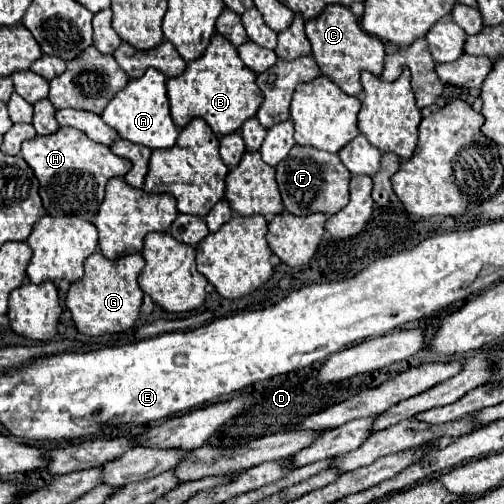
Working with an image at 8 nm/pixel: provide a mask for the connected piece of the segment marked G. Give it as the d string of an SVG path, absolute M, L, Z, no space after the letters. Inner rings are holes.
M100 252L90 254L90 258L84 260L84 276L72 282L66 294L66 306L72 312L76 328L86 336L116 334L132 328L140 314L144 294L138 286L138 274L142 268L144 258L140 252L122 256L118 260L104 258Z

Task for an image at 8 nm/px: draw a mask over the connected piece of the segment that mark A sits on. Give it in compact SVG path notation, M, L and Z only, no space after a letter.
M148 68L142 78L130 80L112 102L102 112L102 120L112 126L120 138L130 140L134 144L148 146L152 150L172 148L178 136L178 126L172 122L168 96L166 96L166 78L156 68Z

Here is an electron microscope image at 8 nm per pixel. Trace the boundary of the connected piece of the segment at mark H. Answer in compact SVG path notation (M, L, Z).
M62 126L50 136L36 136L24 142L22 156L40 182L40 198L50 216L94 216L104 200L106 182L114 176L124 176L132 166L128 160L112 154L108 146L100 146L80 134L80 130L72 130L72 126Z

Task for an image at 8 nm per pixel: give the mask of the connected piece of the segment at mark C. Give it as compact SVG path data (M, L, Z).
M340 4L326 6L326 10L320 16L306 20L304 26L306 26L306 36L312 44L312 56L316 58L322 74L328 76L332 82L336 82L346 94L356 96L362 90L362 84L360 84L362 70L368 70L378 76L382 74L384 44L380 38L364 34L364 30L358 26L358 20L350 8Z

